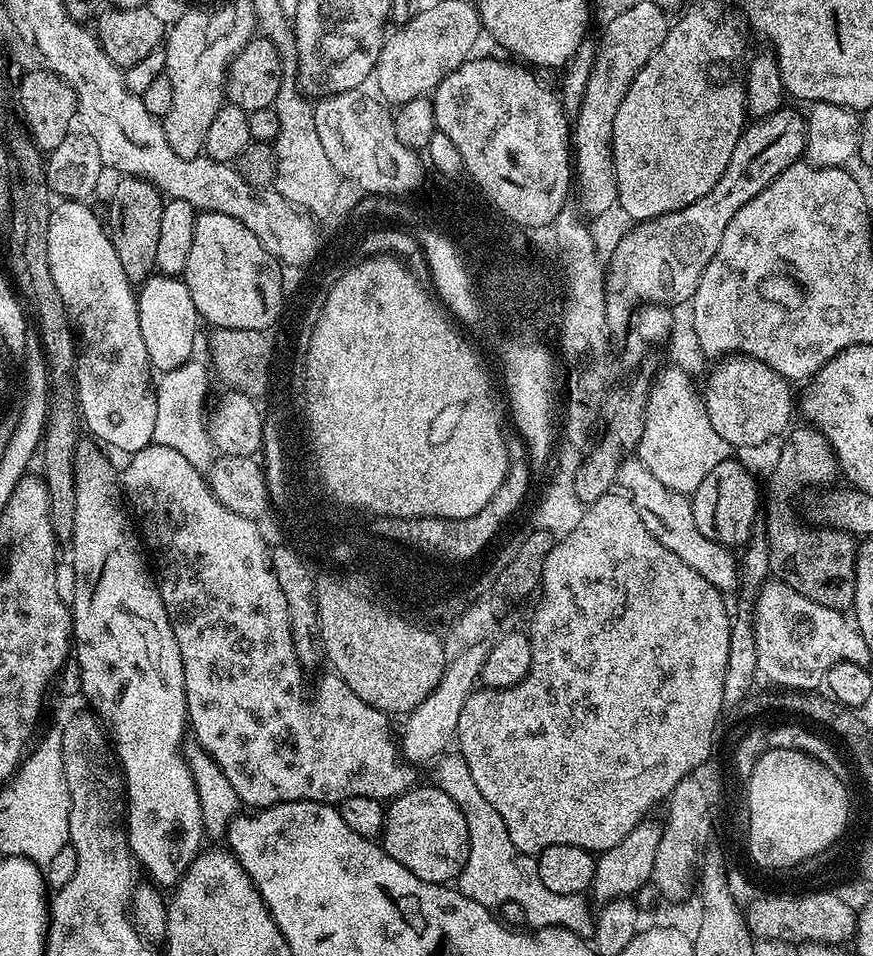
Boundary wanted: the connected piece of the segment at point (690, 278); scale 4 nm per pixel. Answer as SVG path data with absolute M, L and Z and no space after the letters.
M791 106L779 108L774 114L770 114L761 120L752 120L745 127L744 132L738 138L738 146L734 146L734 154L730 158L730 166L718 178L714 185L714 190L706 194L706 198L698 198L690 206L682 210L674 210L670 214L662 214L657 220L645 220L632 226L632 229L620 240L620 245L616 248L612 260L610 256L610 280L614 285L620 284L620 300L628 304L631 300L637 302L672 302L675 296L691 298L696 292L698 282L710 266L710 258L722 246L722 234L726 234L726 226L750 198L762 194L782 170L786 170L790 165L797 163L805 155L808 143L808 129L803 115L800 116Z

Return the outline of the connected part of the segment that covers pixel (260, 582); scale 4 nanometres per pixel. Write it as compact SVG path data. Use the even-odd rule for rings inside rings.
M150 443L145 446L142 450L131 453L127 457L128 465L125 466L124 472L122 468L122 491L124 493L124 499L127 507L130 509L131 519L134 521L135 527L138 529L138 535L142 541L143 547L146 549L147 559L150 561L151 571L154 573L154 579L160 590L160 597L162 602L166 606L166 614L170 618L172 623L172 629L174 630L174 638L178 642L178 650L182 654L182 670L184 671L184 685L186 686L186 702L188 703L188 723L190 725L191 735L196 735L198 746L203 749L205 753L210 757L214 763L219 766L222 770L222 774L226 774L227 780L230 781L230 786L234 786L234 794L238 794L241 805L247 806L249 809L259 810L261 808L269 808L275 804L281 804L282 802L298 802L299 800L309 800L310 802L318 802L319 804L331 804L338 806L346 798L354 798L355 796L361 796L362 798L374 798L381 802L391 802L396 797L408 791L409 788L413 787L417 783L416 772L417 769L413 765L409 764L407 760L402 758L401 749L398 747L397 737L392 737L392 724L390 721L389 713L378 710L374 706L370 706L366 702L362 702L362 698L358 698L358 694L354 694L354 690L350 690L350 686L346 686L346 682L341 676L335 674L327 674L316 684L316 689L312 693L308 693L308 684L304 681L304 671L306 671L305 665L302 663L300 655L296 652L296 647L292 641L292 630L290 626L290 610L288 609L288 603L286 598L282 595L282 586L278 586L278 578L276 577L276 571L272 569L272 558L270 555L270 544L264 541L264 536L260 533L260 524L257 521L246 518L242 514L234 514L234 510L230 510L222 504L212 493L212 489L208 487L208 482L205 473L199 472L194 466L190 464L182 456L178 454L176 449L170 449L168 446L162 446L155 443Z

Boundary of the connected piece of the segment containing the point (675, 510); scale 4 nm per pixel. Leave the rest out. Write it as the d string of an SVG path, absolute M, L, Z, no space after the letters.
M624 458L621 461L618 484L638 510L646 530L650 530L650 534L654 534L654 538L658 538L666 550L678 554L678 558L682 558L690 570L698 570L698 574L702 574L702 578L706 578L706 582L713 584L721 594L728 594L731 588L733 591L737 587L738 560L736 556L732 557L733 549L706 538L706 534L698 530L698 522L694 522L692 501L685 493L663 485L639 458Z

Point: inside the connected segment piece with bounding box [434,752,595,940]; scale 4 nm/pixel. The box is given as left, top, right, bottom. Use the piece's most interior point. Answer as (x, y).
(496, 872)

